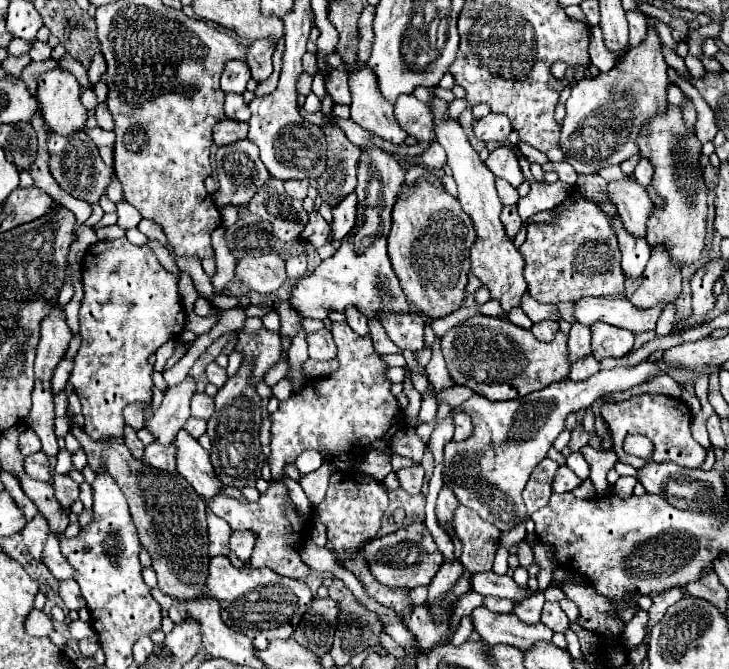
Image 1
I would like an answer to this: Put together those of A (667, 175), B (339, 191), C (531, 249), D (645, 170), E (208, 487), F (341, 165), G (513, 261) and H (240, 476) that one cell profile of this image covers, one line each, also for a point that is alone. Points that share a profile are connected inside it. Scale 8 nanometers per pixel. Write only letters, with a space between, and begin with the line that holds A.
A
B F
C
D
E
G
H

